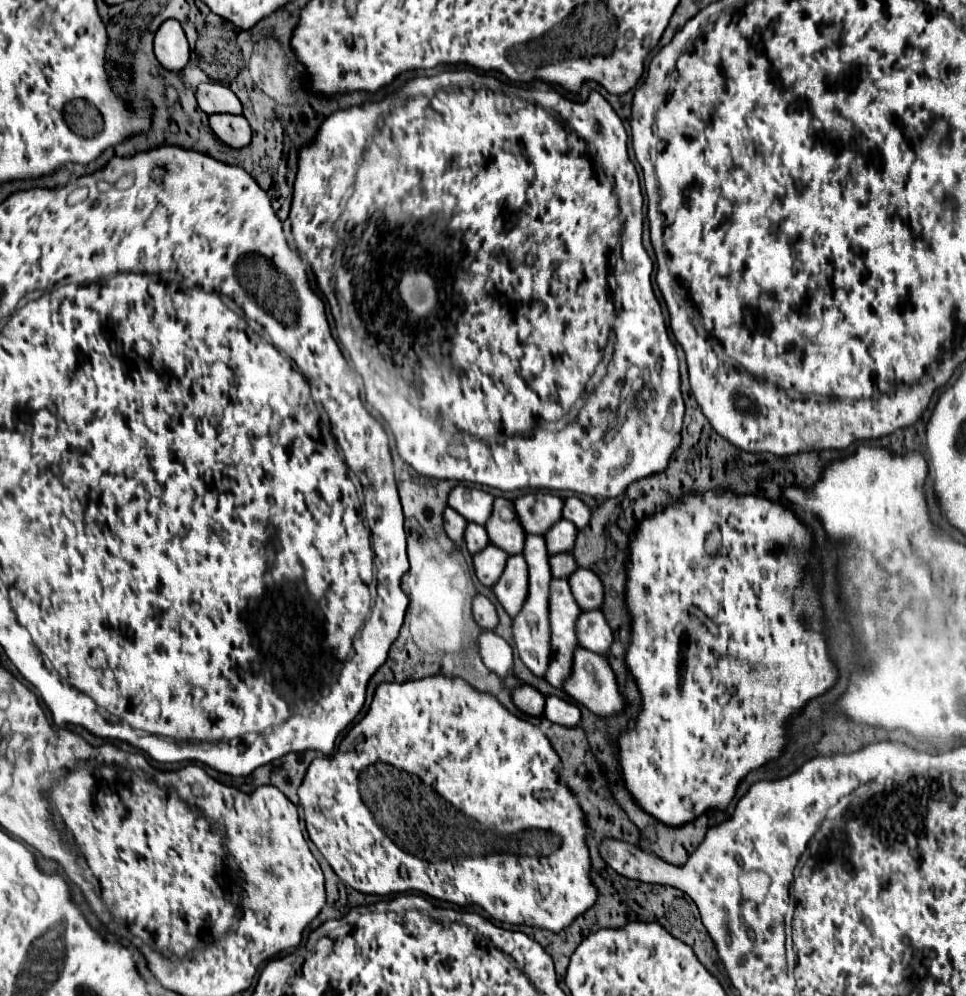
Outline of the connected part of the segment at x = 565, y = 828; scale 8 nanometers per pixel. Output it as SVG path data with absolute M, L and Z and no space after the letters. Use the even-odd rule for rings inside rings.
M437 673L433 677L409 683L381 683L375 689L373 703L367 715L357 725L353 725L351 733L345 737L343 751L335 753L333 757L313 759L299 787L299 799L305 811L305 823L311 841L339 875L339 879L355 891L373 895L419 891L433 899L455 903L459 907L481 907L489 913L491 919L499 923L533 925L559 933L569 927L577 915L591 909L597 901L597 887L589 879L591 855L587 847L587 815L585 811L581 811L581 805L577 803L573 791L559 779L559 775L561 759L537 725L513 715L493 693L477 691L463 677L449 677L445 673ZM471 799L485 799L483 815L473 815Z

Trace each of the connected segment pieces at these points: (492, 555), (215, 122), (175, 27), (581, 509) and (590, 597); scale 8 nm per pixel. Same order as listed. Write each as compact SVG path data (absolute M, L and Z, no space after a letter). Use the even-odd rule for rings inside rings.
M487 545L483 551L479 551L473 557L475 573L477 573L479 581L487 587L493 587L493 583L497 583L497 579L505 571L505 559L507 557L509 555L505 555L505 551L501 551L499 547L493 547L493 545Z
M211 115L209 125L229 147L241 149L251 141L251 127L243 115Z
M167 19L155 33L155 55L169 71L181 71L189 61L189 43L181 23Z
M569 497L569 499L565 499L563 519L575 523L577 529L589 525L589 515L591 515L591 513L589 513L589 507L587 507L579 497Z
M577 569L569 577L569 583L571 583L571 591L583 611L601 607L601 603L605 599L605 587L601 587L601 579L597 579L597 575L593 575L593 571Z

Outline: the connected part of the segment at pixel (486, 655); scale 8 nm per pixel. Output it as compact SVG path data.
M487 631L479 637L481 645L481 657L485 659L485 665L495 671L501 677L507 677L513 673L513 647L499 637L493 631Z

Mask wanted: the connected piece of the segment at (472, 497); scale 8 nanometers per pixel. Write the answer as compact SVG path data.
M457 485L449 493L449 507L461 513L469 523L485 525L489 521L489 511L493 511L493 495L475 487Z

